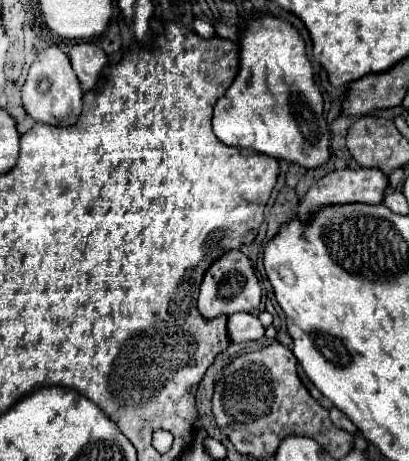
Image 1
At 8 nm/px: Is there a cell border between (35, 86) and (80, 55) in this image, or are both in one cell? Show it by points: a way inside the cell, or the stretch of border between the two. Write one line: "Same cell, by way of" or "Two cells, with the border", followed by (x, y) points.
Two cells, with the border (67, 50), (71, 66), (73, 67), (73, 70), (75, 71), (77, 78), (79, 79), (81, 88), (84, 91)

